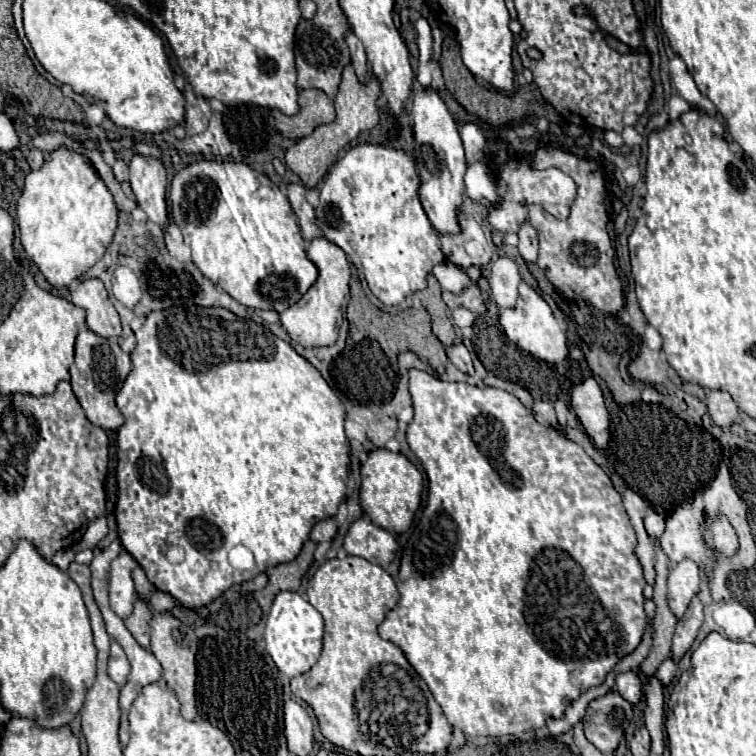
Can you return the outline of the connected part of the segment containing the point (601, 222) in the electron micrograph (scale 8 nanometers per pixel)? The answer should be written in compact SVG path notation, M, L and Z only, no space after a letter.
M542 145L534 154L534 168L560 168L574 178L578 186L578 196L572 214L566 222L560 222L539 205L529 208L530 223L538 232L538 266L544 270L546 278L564 294L568 300L584 300L598 310L616 314L624 308L624 288L626 282L618 276L614 266L614 246L608 236L610 221L610 201L606 189L606 174L601 166L582 160L573 153L552 145Z

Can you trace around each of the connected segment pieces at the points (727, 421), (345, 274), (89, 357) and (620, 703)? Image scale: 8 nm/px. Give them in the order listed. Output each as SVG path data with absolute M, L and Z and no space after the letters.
M706 390L706 406L708 406L708 412L710 412L714 424L722 424L722 428L724 428L724 426L732 426L736 422L738 406L728 392Z
M314 238L308 244L308 258L318 266L318 280L314 286L290 308L280 314L280 324L288 336L304 348L330 346L338 340L338 324L344 318L346 304L350 300L348 282L350 282L350 262L342 248L328 242L326 238Z
M84 328L76 338L76 362L74 364L76 364L76 370L72 370L72 388L74 388L74 394L80 406L86 412L86 418L94 426L100 426L104 430L118 430L124 424L124 418L114 398L116 398L116 390L122 388L122 382L132 370L130 356L120 350L116 340L112 342Z
M608 692L588 706L582 722L586 738L600 752L612 754L618 748L626 726L632 722L632 706L620 694Z

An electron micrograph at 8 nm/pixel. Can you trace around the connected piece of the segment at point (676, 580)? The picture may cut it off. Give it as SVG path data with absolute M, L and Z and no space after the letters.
M682 560L670 568L668 604L678 618L682 618L692 598L700 592L700 582L700 570L694 560Z

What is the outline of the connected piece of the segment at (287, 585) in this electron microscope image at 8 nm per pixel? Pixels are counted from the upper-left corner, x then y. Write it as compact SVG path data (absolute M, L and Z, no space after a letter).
M306 542L302 552L290 562L290 564L280 564L268 570L268 584L274 592L282 592L282 590L298 590L300 588L300 580L306 572L306 568L312 562L312 554L316 550L314 542Z

